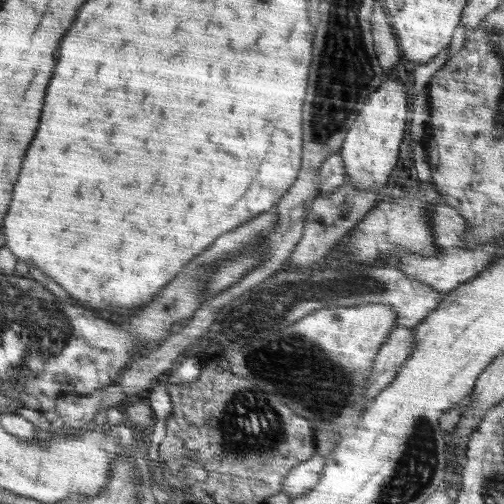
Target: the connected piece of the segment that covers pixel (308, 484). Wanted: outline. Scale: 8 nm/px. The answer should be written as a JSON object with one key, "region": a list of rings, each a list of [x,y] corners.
{"region":[[[315,452],[312,458],[304,463],[298,464],[296,468],[290,471],[288,478],[282,486],[281,492],[290,497],[300,496],[308,493],[312,487],[316,486],[320,473],[324,469],[325,457]]]}

